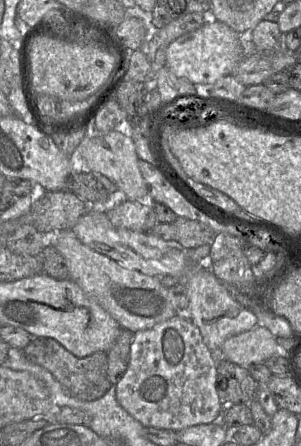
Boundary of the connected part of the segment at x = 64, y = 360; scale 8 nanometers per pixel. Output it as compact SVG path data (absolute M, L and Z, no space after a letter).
M33 337L23 349L25 357L32 363L48 370L60 383L64 391L77 399L92 401L104 396L111 387L107 374L107 352L95 352L78 358L52 338Z

